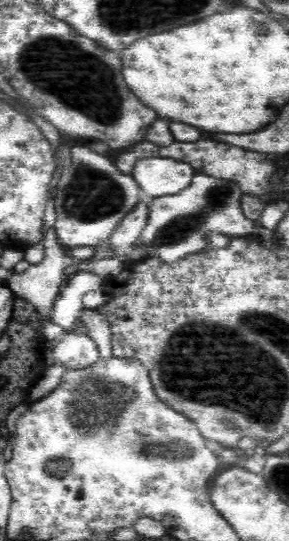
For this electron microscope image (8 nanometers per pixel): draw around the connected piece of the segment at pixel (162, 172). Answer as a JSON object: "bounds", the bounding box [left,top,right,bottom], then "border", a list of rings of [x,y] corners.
{"bounds":[131,157,196,199],"border":[[[152,157],[138,162],[131,175],[140,184],[141,196],[151,199],[184,191],[196,174],[188,163]]]}

